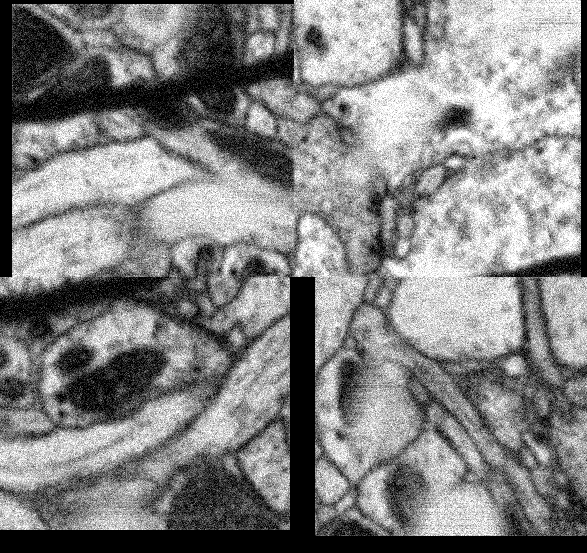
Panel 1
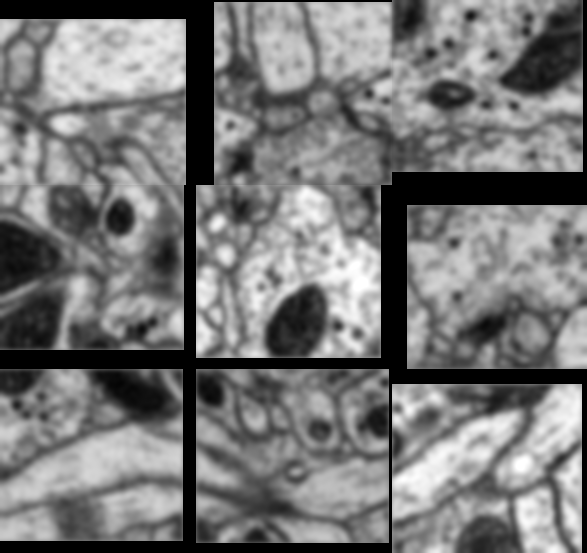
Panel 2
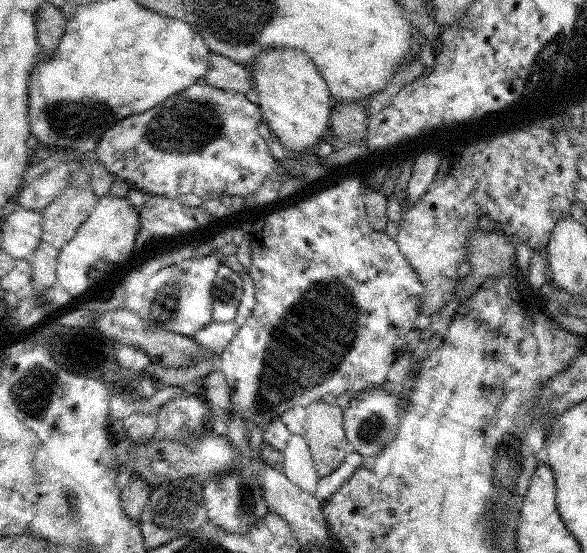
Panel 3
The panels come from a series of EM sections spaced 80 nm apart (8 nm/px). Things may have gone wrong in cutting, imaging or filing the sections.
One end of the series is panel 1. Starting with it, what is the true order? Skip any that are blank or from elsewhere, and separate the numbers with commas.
1, 2, 3

